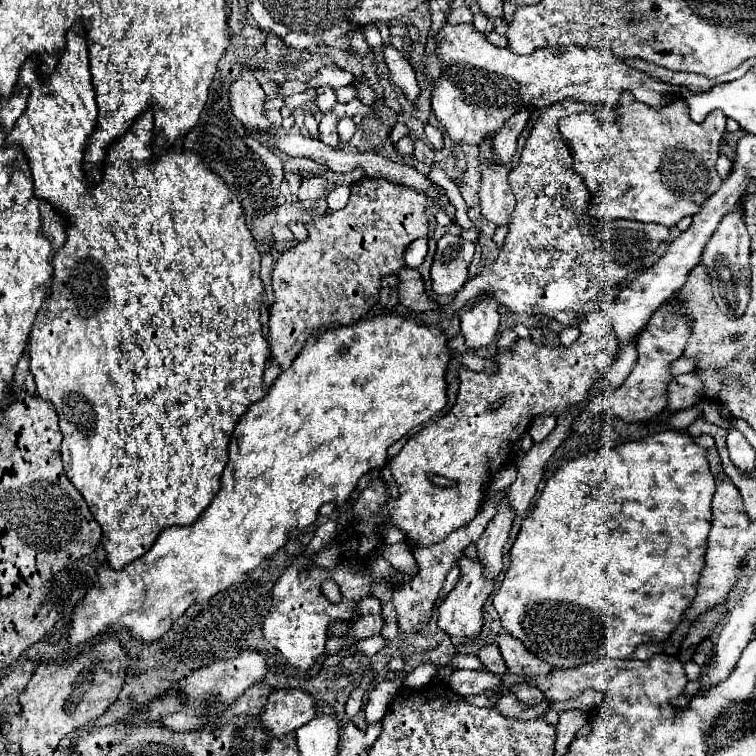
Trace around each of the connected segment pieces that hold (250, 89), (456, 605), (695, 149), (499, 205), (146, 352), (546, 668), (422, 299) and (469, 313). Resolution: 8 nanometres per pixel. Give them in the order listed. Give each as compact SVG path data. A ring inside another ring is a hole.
M243 74L229 90L235 116L253 132L269 132L271 122L265 116L265 92L253 74Z
M463 554L459 560L459 568L461 568L459 582L455 584L455 588L447 594L447 598L439 606L439 628L451 636L451 642L455 646L459 646L465 640L473 640L481 632L483 604L491 596L493 586L495 586L495 578L487 578L483 562L477 556L469 558Z
M629 90L621 92L617 104L617 120L603 122L597 112L571 114L559 120L559 132L567 142L567 148L573 156L573 170L585 180L587 190L591 192L589 216L595 218L625 218L637 222L657 222L667 228L675 226L681 218L693 216L699 206L721 188L721 176L715 170L719 156L719 142L725 132L727 118L723 114L709 114L701 124L693 122L689 116L689 106L675 94L667 94L661 108L647 106Z
M491 142L481 150L481 214L493 222L495 226L507 226L511 220L511 212L515 208L515 196L507 182L507 172L503 166L495 166L491 162Z
M75 22L67 30L67 48L49 76L45 78L41 76L39 62L35 56L31 56L21 66L17 84L19 88L23 86L29 88L31 94L29 94L27 110L17 120L13 130L7 134L5 146L21 146L33 176L35 196L47 200L55 208L55 212L67 222L67 240L53 257L52 294L43 303L29 336L29 358L31 358L29 370L35 378L37 394L47 402L51 402L59 416L59 426L63 432L61 458L63 458L65 474L73 482L73 486L83 494L93 518L99 522L103 530L101 544L107 552L109 566L119 570L129 562L141 558L153 546L161 530L169 526L189 526L201 516L201 512L209 506L209 502L219 490L221 474L229 458L227 454L229 438L239 418L247 414L253 402L265 396L261 376L265 370L269 344L263 338L263 330L259 322L263 294L265 294L265 284L259 278L261 254L247 228L241 200L229 190L227 182L203 162L203 158L195 150L169 148L165 156L153 156L153 110L151 108L145 110L141 116L137 116L135 126L129 128L125 136L119 136L119 140L107 146L107 154L101 168L101 180L95 184L87 182L83 158L85 158L87 140L91 138L97 126L97 100L95 100L95 90L89 72L87 36L81 22Z
M507 632L489 634L489 638L493 638L493 642L499 646L509 672L519 676L529 676L529 674L549 674L553 670L551 664L539 660L535 654L531 654L519 640L509 636Z
M403 266L399 268L399 272L395 274L399 278L397 284L397 294L399 294L399 302L409 308L411 312L427 312L427 310L435 310L439 308L433 300L429 300L429 296L425 294L423 288L423 280L419 276L417 270Z
M493 298L479 300L475 306L467 306L459 312L461 332L469 350L481 350L497 336L499 328L499 304Z

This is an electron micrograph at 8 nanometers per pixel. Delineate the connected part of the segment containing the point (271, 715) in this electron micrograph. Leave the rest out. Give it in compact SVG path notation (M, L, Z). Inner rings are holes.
M275 688L269 694L267 708L261 712L263 728L275 738L287 736L317 716L317 702L309 692Z

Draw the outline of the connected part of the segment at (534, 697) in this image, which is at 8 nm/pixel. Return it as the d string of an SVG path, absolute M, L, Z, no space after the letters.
M515 684L513 686L513 694L521 700L521 702L525 702L525 704L535 704L535 702L541 702L543 700L543 692L539 690L539 688L535 688L535 686L531 686L531 684Z

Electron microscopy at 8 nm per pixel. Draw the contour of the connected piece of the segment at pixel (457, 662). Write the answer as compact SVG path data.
M455 654L449 662L449 668L451 670L459 670L459 668L469 668L469 670L479 670L483 668L483 664L479 662L477 656L473 654Z

